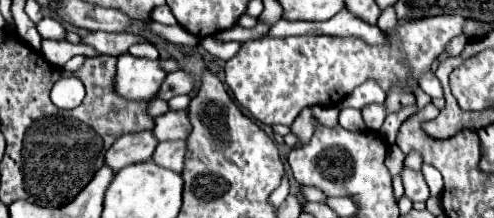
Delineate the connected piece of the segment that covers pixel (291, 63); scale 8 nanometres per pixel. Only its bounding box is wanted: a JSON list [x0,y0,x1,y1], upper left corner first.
[225,16,465,126]

